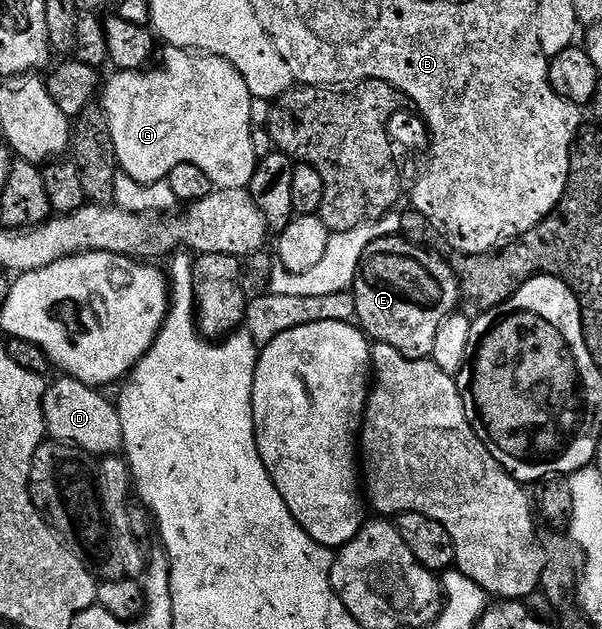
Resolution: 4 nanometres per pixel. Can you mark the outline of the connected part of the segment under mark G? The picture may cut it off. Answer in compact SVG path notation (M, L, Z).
M171 46L165 47L163 52L164 61L160 65L157 63L155 66L139 72L113 71L111 73L113 76L109 80L107 77L106 83L103 85L102 97L104 96L104 100L102 99L102 107L110 126L110 138L114 142L116 163L119 171L125 176L134 178L134 182L138 182L139 184L159 184L167 181L170 170L174 170L174 166L189 164L190 166L200 167L206 173L206 178L210 178L213 189L247 188L248 183L254 178L254 170L256 169L258 159L251 142L251 132L254 127L251 122L250 108L253 97L242 78L242 74L238 74L238 70L233 64L217 56L201 54L187 48L173 48Z

